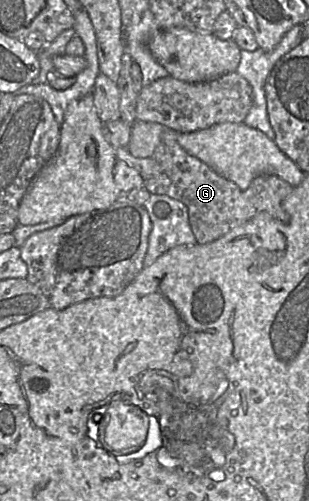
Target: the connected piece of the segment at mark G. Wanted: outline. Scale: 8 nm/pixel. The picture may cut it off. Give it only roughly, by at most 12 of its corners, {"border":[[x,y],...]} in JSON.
{"border":[[164,128],[150,194],[186,206],[196,243],[261,212],[284,223],[290,184],[255,177],[241,189],[189,155]]}

